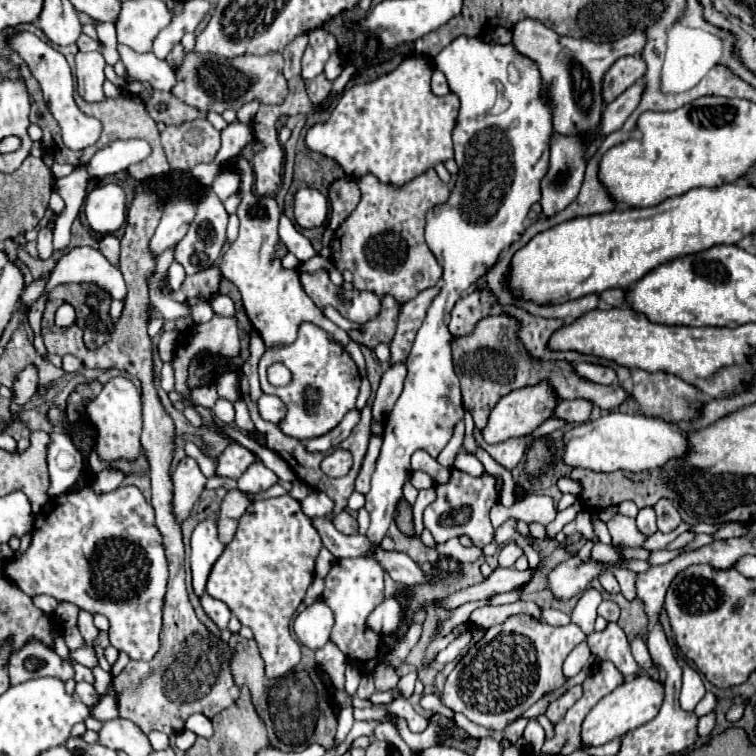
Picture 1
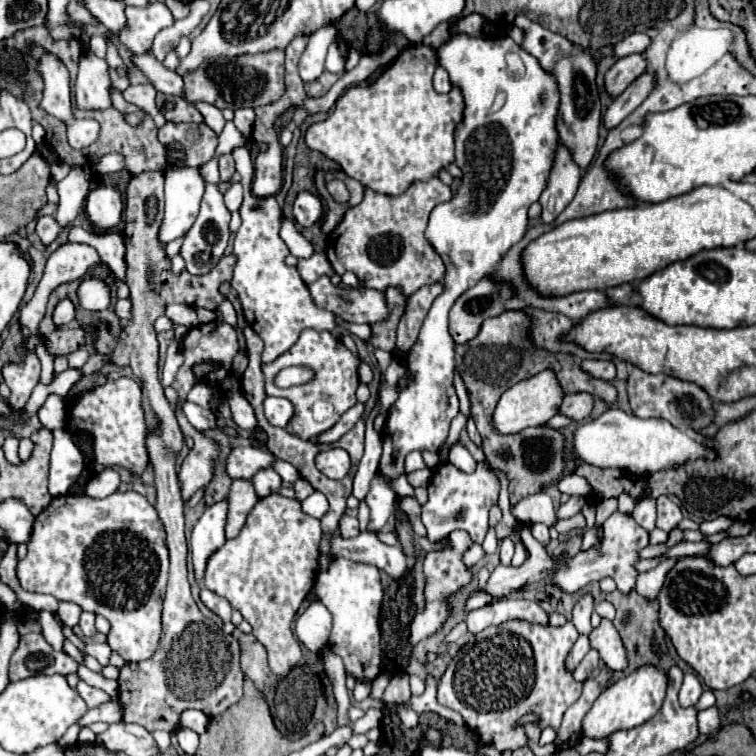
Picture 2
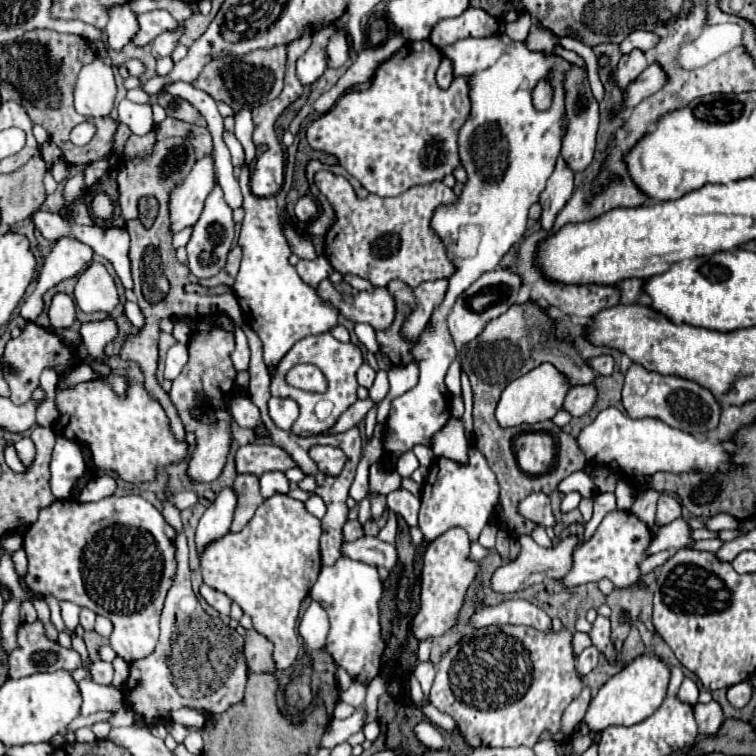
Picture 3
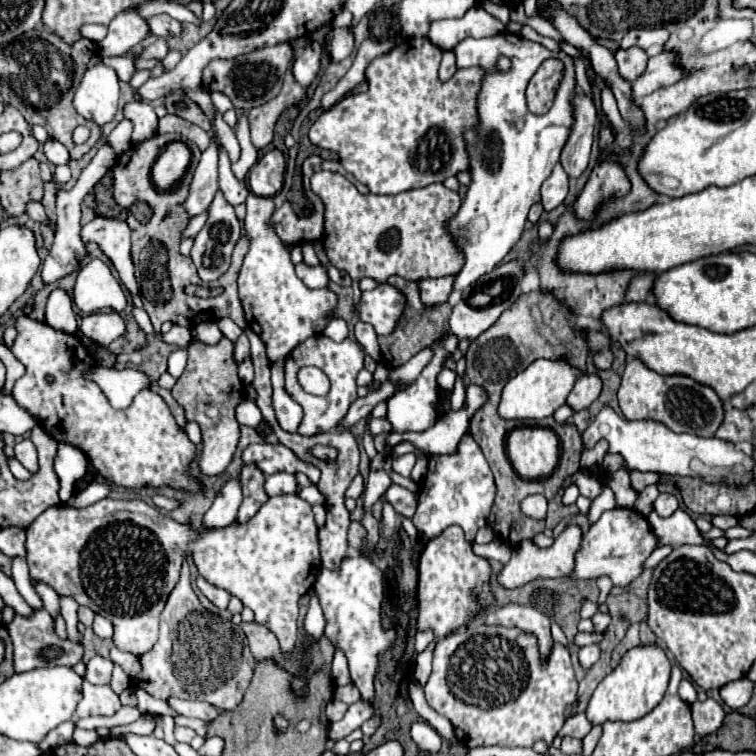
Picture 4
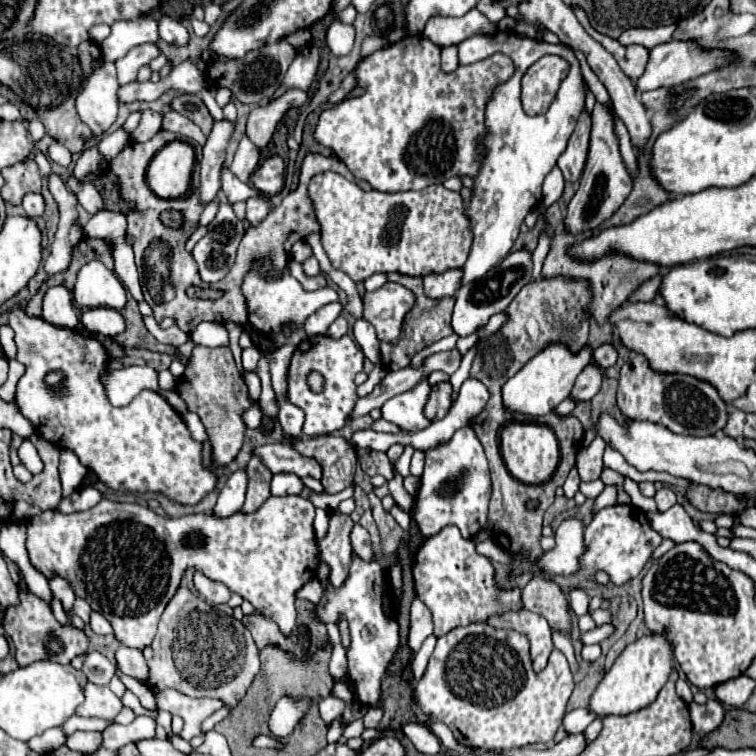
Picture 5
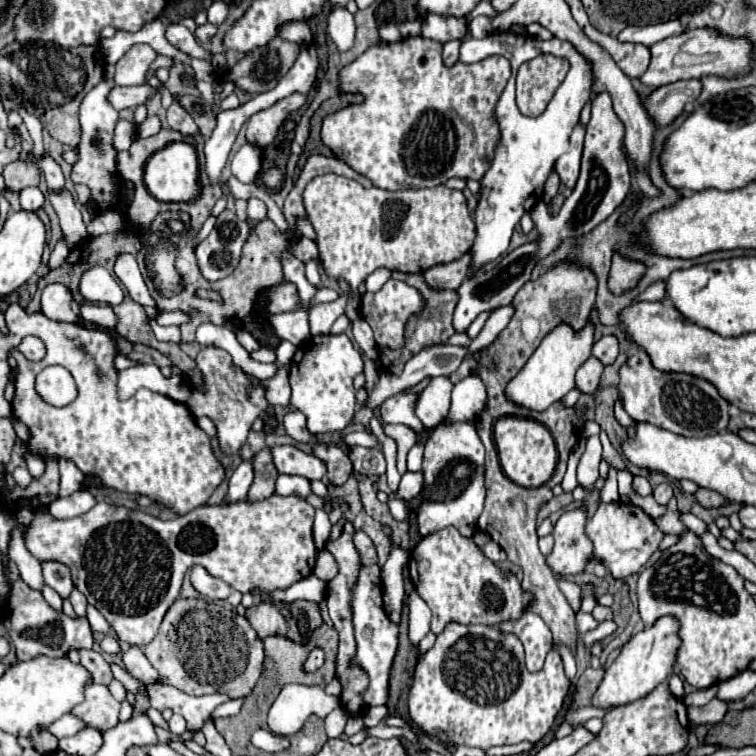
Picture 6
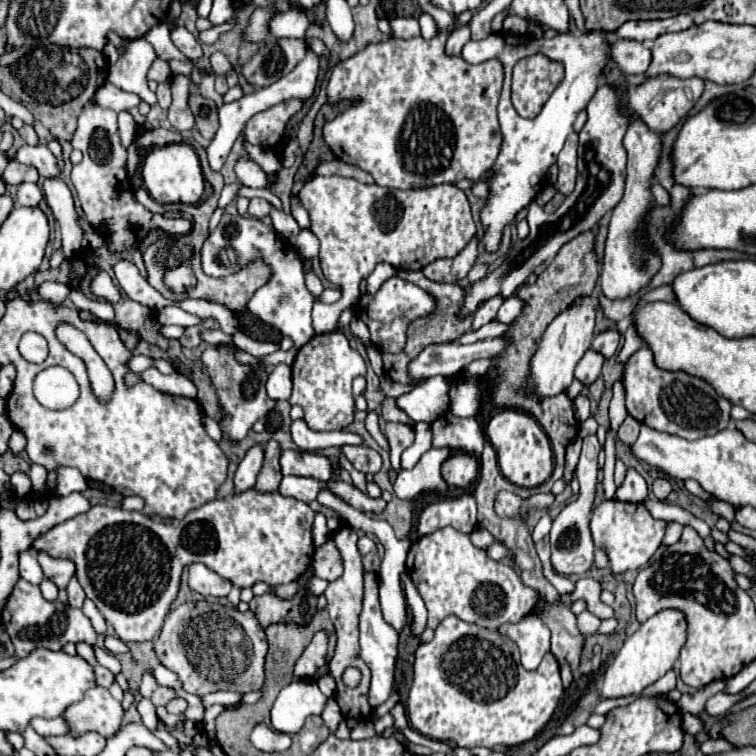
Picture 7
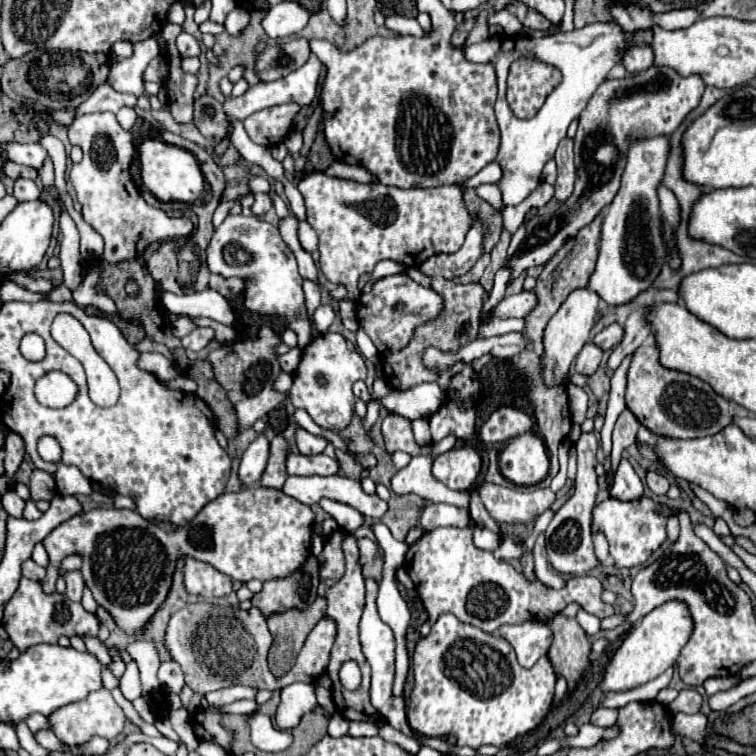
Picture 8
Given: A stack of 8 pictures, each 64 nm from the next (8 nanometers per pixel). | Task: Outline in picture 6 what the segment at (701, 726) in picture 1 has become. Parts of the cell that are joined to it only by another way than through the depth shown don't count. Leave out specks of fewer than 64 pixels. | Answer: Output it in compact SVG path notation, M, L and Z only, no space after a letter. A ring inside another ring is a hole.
M712 698L706 706L702 708L690 708L688 710L688 718L694 722L694 724L716 724L724 718L728 710L728 702L726 700L720 700L720 698Z

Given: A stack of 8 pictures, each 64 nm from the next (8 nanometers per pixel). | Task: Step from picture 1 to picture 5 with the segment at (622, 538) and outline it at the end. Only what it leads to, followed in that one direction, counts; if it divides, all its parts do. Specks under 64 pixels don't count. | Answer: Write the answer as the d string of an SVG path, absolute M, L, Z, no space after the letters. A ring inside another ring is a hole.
M616 504L596 512L594 520L584 528L584 542L588 550L580 558L582 568L604 570L614 584L624 584L638 576L662 542L662 536L650 526L646 514L632 504Z

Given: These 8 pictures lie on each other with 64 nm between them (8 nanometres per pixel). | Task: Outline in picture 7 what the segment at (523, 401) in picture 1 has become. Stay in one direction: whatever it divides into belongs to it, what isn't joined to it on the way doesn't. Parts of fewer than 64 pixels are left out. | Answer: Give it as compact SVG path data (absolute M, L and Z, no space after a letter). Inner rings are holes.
M578 296L566 310L562 310L546 328L542 342L538 346L538 352L532 358L530 364L530 384L540 396L554 396L560 392L566 392L572 378L574 368L578 360L584 356L584 352L590 348L590 340L594 336L594 318L598 308L598 296Z

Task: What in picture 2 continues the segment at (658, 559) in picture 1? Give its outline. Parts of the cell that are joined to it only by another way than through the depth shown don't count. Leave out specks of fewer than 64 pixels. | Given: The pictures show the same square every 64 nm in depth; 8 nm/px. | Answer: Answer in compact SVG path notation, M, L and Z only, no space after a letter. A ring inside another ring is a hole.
M700 540L700 542L680 542L676 544L674 548L670 548L666 552L668 558L678 558L678 556L686 556L686 554L706 554L710 552L712 544L706 542L706 540Z

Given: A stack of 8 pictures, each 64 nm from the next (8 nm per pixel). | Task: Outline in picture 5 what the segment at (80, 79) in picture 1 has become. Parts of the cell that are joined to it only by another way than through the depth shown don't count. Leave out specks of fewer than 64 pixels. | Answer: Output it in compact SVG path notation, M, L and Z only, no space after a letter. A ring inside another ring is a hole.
M102 64L98 72L86 80L82 92L76 100L76 110L80 120L92 130L92 138L98 138L104 134L118 116L118 80L116 80L116 68L114 64Z

